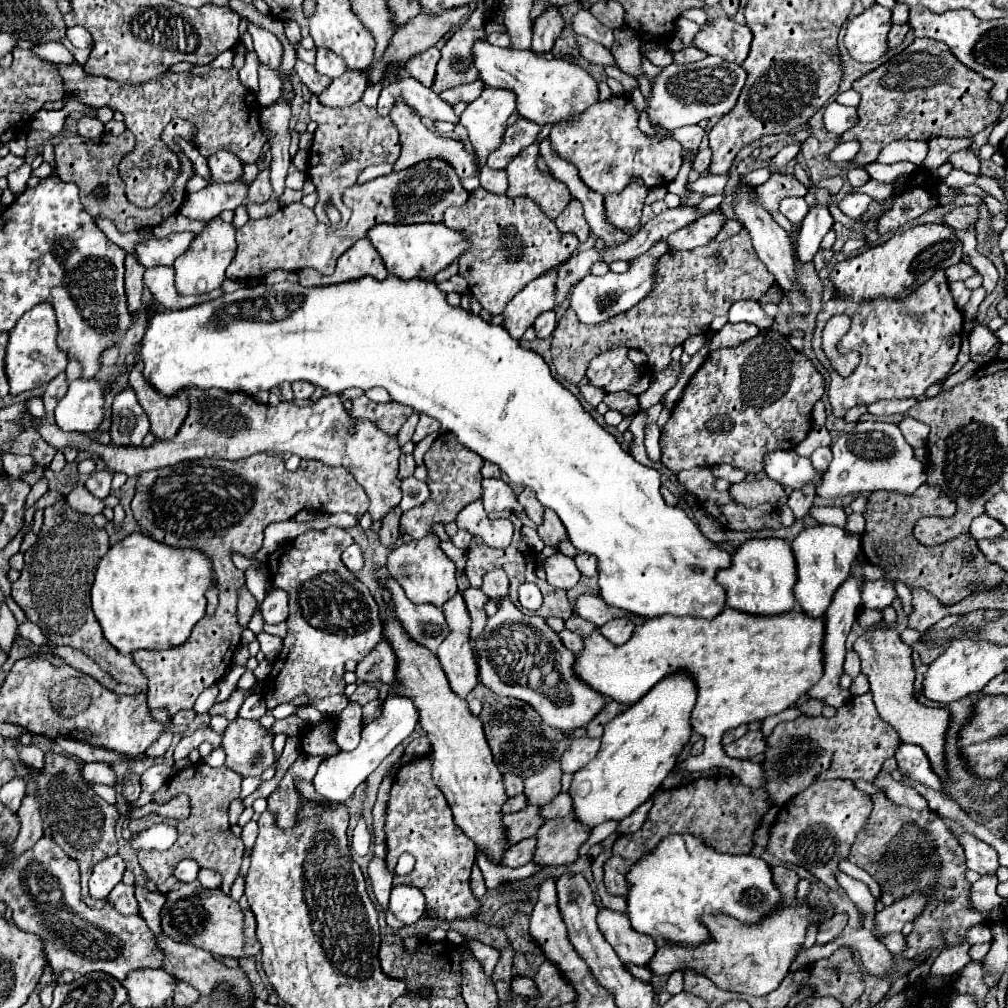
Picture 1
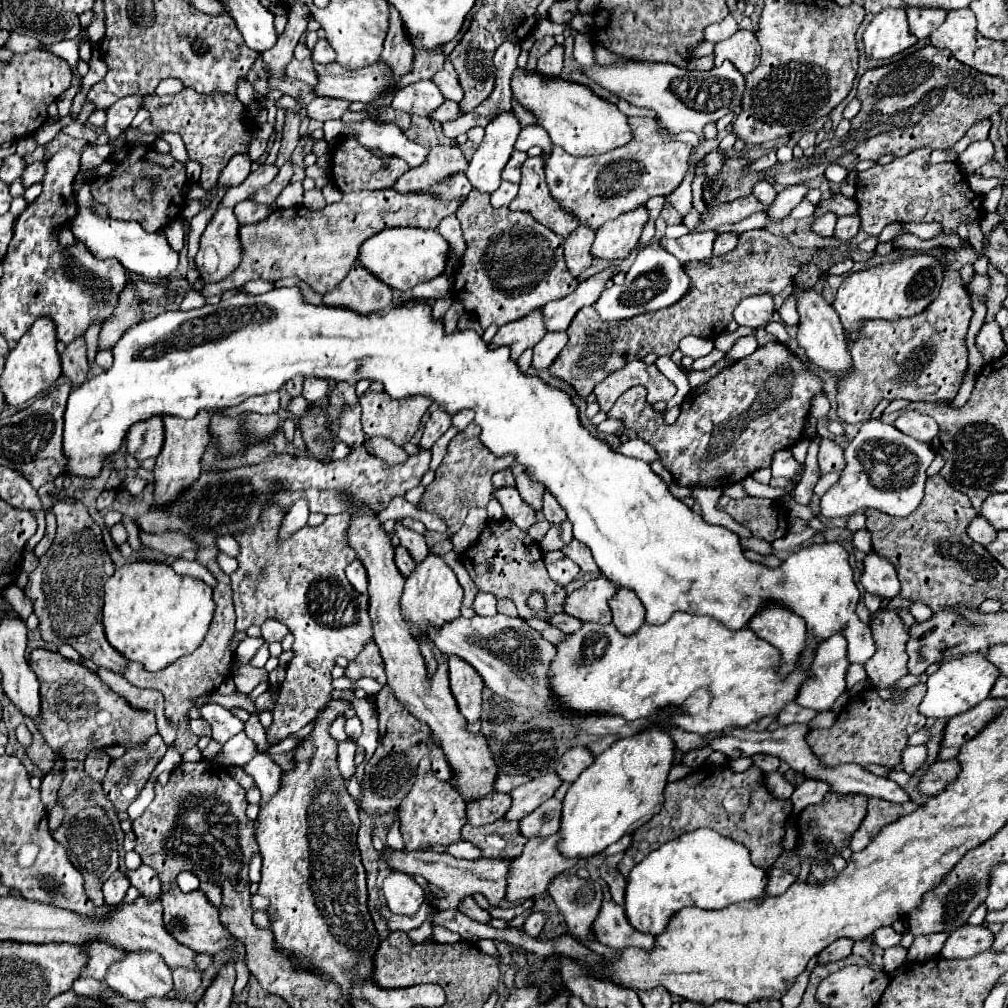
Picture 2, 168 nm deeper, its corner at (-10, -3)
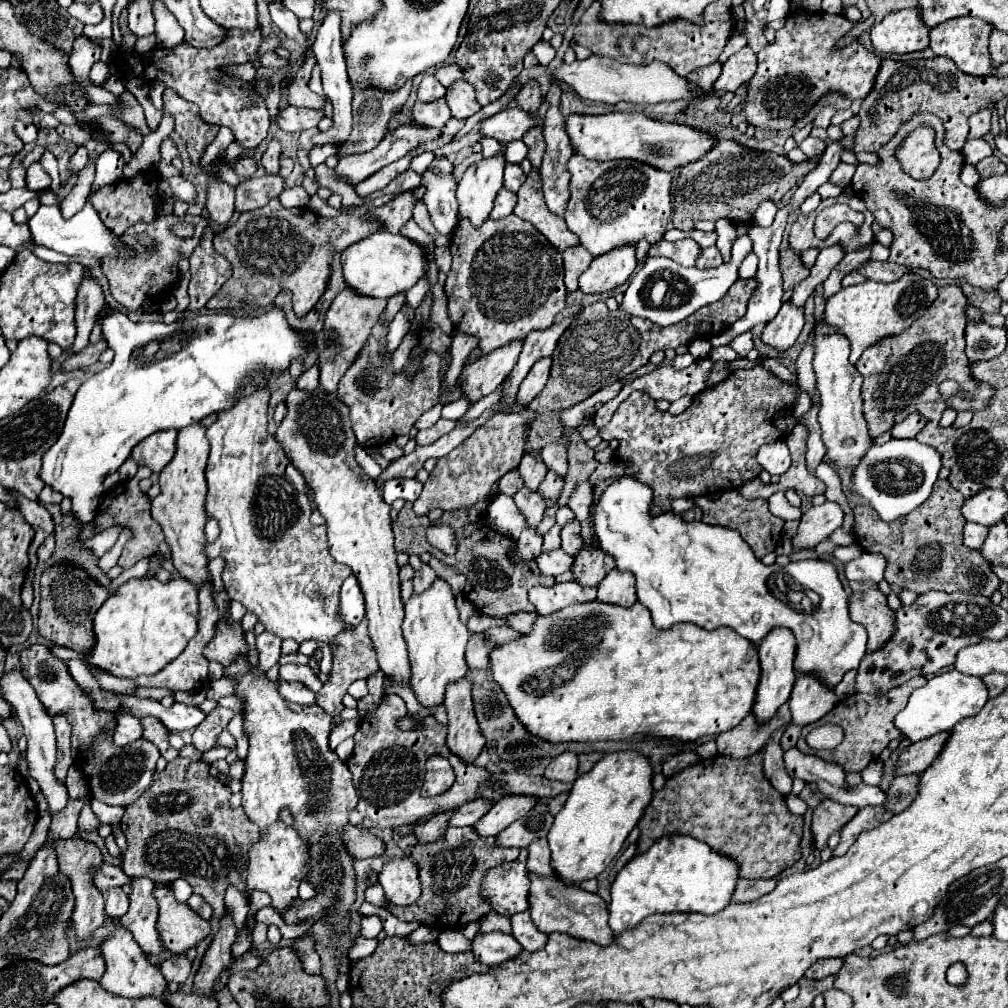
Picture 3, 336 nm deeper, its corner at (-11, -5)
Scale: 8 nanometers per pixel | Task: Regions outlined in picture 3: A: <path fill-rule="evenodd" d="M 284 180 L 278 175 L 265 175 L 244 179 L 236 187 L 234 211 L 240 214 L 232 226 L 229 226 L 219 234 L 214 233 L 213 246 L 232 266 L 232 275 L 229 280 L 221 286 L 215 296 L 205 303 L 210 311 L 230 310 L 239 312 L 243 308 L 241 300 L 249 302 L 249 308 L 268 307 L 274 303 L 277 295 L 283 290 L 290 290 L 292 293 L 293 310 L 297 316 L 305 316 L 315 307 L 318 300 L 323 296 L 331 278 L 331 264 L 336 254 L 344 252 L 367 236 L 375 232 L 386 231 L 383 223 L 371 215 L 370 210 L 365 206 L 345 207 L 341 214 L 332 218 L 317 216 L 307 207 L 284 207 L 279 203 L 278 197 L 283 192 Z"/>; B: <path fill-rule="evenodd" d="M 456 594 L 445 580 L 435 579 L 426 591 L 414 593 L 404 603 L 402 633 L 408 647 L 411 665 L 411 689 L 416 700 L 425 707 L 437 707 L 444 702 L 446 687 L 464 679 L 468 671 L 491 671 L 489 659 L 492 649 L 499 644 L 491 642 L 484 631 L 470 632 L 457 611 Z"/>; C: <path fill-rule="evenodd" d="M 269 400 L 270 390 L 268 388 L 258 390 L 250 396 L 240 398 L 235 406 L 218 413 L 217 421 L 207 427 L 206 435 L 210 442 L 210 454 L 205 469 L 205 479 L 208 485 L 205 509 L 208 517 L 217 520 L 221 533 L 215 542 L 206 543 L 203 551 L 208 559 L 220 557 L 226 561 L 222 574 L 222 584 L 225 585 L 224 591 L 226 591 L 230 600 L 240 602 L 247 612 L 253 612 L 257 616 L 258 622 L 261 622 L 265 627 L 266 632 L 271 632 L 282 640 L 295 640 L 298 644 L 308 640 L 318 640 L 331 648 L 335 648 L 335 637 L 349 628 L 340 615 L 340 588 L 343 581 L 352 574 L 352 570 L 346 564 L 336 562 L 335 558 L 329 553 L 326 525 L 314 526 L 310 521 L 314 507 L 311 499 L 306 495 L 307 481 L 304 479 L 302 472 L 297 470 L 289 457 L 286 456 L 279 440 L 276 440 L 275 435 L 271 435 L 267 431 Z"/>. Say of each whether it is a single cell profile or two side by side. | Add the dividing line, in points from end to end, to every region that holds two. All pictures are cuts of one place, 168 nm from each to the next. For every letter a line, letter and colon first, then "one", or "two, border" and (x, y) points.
A: two, border (277, 198), (273, 197), (261, 207), (241, 213)
B: two, border (470, 632), (464, 652), (468, 670)
C: one

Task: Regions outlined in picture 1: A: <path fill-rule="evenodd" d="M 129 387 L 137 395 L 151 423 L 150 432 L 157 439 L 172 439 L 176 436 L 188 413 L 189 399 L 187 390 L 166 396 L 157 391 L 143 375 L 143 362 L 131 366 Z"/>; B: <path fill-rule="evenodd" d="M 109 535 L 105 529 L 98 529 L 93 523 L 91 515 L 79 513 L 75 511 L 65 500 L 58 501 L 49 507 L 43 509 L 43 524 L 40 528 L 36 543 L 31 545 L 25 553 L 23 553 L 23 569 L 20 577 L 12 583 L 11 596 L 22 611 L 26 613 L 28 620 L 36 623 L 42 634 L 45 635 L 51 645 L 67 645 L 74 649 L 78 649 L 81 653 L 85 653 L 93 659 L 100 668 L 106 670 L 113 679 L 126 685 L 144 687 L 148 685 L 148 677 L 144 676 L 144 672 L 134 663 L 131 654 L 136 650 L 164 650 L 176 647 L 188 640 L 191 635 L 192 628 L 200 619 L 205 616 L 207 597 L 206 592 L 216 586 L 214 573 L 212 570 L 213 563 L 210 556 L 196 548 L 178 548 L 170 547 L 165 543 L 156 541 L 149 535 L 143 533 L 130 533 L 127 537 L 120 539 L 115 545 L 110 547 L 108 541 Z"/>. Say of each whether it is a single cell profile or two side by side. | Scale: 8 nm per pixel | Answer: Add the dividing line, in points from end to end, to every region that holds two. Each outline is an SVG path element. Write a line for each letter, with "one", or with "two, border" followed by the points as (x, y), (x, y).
A: one
B: two, border (110, 547), (97, 563), (90, 586), (90, 605), (103, 636), (119, 652), (130, 654)

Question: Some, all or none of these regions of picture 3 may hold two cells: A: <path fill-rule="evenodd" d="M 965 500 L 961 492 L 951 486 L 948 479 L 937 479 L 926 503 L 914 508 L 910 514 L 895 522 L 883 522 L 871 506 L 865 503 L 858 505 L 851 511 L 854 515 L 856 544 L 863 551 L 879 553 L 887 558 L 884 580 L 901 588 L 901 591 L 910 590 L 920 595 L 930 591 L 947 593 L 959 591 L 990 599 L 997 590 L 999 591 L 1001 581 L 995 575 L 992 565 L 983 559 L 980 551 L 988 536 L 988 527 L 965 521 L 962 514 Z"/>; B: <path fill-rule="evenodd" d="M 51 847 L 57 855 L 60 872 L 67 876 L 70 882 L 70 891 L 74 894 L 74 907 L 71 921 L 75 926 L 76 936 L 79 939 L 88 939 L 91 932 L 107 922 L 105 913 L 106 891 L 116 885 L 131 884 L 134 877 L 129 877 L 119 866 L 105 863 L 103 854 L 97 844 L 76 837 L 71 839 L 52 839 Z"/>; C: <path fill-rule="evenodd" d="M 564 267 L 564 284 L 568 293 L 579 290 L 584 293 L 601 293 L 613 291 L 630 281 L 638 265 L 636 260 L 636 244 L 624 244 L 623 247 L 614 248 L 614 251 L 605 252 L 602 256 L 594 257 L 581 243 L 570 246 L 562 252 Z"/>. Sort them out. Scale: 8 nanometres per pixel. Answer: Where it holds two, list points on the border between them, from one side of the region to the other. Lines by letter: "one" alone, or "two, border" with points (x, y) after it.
A: two, border (966, 522), (962, 529), (962, 541), (969, 547), (979, 550)
B: two, border (104, 862), (93, 875), (95, 884), (104, 893)
C: two, border (594, 257), (580, 274), (577, 280), (578, 287)

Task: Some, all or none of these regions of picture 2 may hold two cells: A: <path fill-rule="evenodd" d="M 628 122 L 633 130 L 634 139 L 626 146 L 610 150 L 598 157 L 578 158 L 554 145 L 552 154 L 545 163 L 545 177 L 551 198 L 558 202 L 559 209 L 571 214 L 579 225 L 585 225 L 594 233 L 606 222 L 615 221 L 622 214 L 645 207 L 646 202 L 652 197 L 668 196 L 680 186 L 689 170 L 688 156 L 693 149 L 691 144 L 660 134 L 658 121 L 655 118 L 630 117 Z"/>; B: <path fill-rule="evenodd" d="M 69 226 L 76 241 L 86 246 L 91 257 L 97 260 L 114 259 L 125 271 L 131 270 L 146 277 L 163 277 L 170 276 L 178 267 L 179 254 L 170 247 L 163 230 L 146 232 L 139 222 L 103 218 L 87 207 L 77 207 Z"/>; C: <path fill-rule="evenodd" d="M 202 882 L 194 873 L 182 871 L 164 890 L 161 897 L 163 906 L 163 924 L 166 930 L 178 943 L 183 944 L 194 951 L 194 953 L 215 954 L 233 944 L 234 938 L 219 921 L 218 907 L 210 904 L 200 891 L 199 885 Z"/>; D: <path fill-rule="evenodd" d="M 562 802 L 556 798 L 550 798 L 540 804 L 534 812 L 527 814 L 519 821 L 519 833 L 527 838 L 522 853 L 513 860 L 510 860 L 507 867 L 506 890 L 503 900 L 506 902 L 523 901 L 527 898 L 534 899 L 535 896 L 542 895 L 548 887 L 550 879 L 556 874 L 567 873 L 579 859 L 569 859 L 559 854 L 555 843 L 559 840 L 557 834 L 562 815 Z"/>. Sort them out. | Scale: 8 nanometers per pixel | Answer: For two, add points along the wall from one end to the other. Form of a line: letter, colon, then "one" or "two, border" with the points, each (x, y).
A: one
B: one
C: two, border (174, 883), (183, 892), (198, 889)
D: two, border (556, 834), (534, 836), (527, 839)

